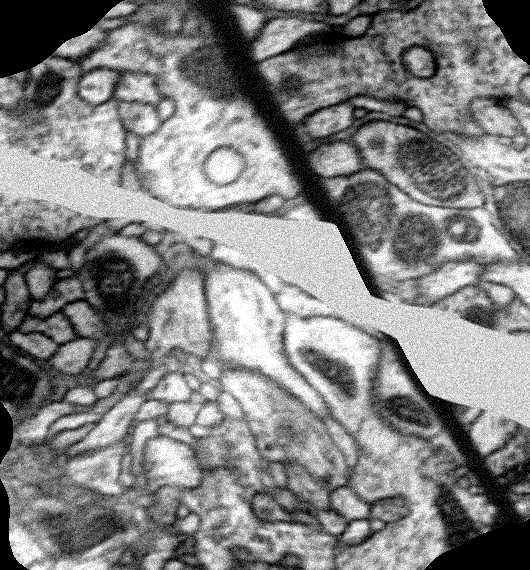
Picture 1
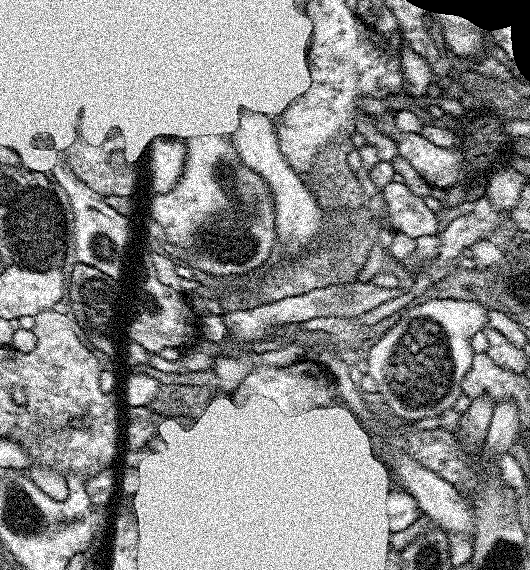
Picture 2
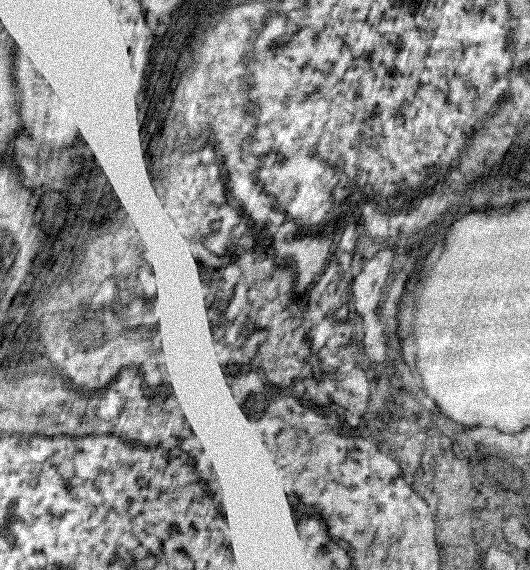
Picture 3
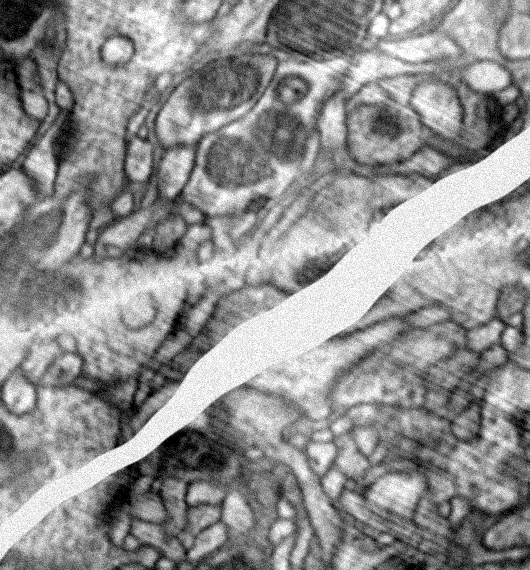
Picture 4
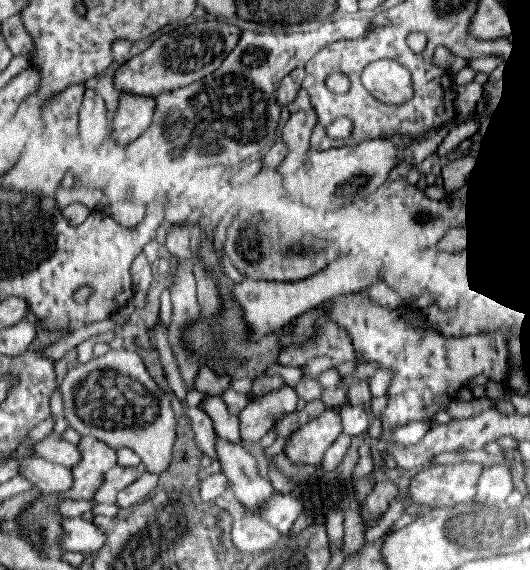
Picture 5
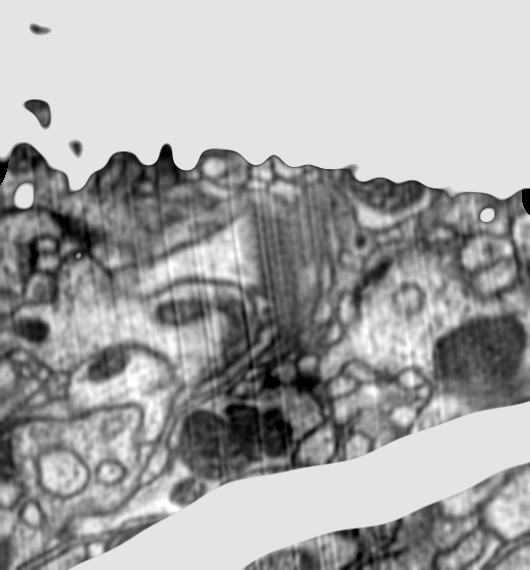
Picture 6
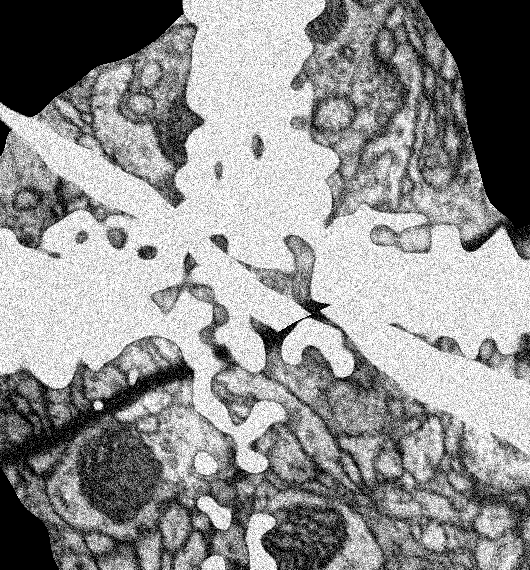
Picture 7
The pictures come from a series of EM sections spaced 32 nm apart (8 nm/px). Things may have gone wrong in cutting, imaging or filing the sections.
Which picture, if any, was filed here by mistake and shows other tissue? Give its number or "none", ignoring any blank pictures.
3

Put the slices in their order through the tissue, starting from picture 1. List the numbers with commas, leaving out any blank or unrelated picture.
1, 4, 6, 5, 2, 7

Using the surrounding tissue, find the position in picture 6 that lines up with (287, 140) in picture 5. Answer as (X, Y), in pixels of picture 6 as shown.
(163, 414)

